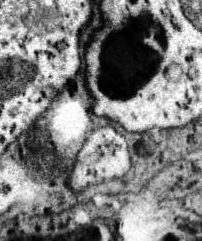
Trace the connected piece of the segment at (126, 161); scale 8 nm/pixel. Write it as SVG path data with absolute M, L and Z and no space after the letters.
M113 127L95 129L77 155L69 185L73 191L83 191L105 179L123 177L129 167L131 159L125 137Z

